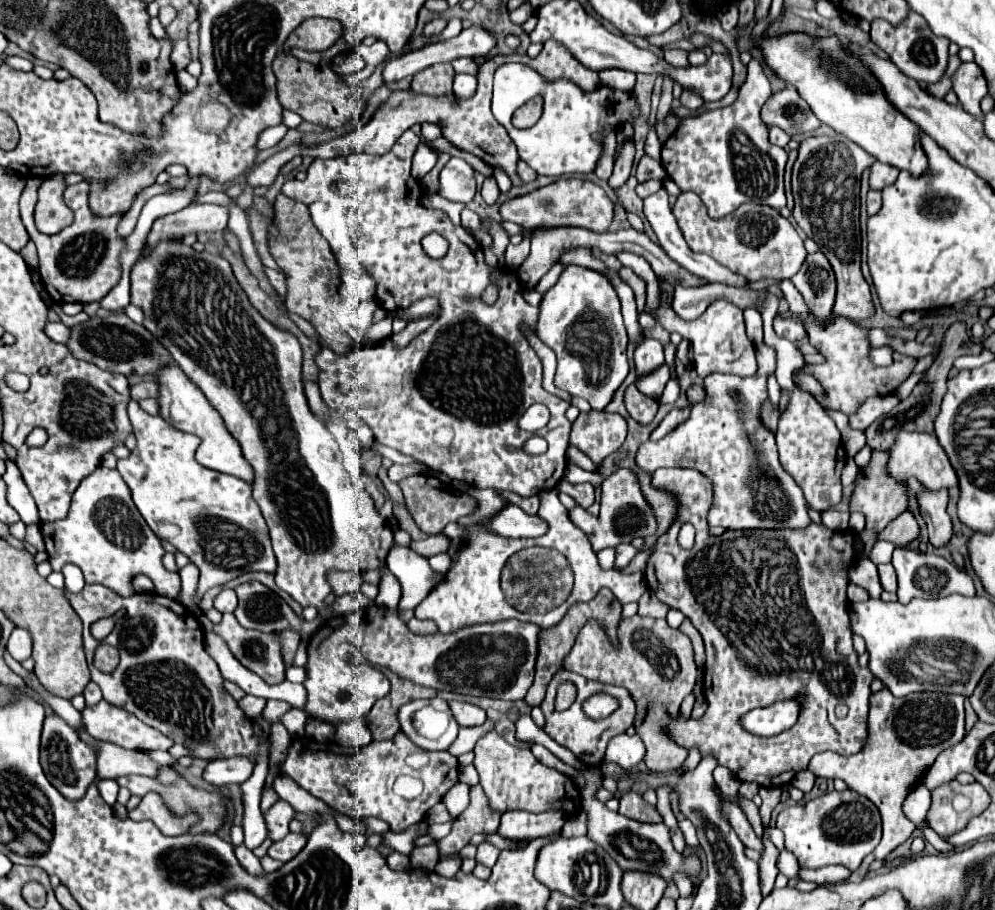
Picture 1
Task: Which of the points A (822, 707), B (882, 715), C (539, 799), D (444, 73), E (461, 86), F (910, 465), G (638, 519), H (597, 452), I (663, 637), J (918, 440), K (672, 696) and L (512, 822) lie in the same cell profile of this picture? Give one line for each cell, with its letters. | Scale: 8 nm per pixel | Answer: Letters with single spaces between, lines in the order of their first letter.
A
B
C
D
E
F J
G
H
I K
L

